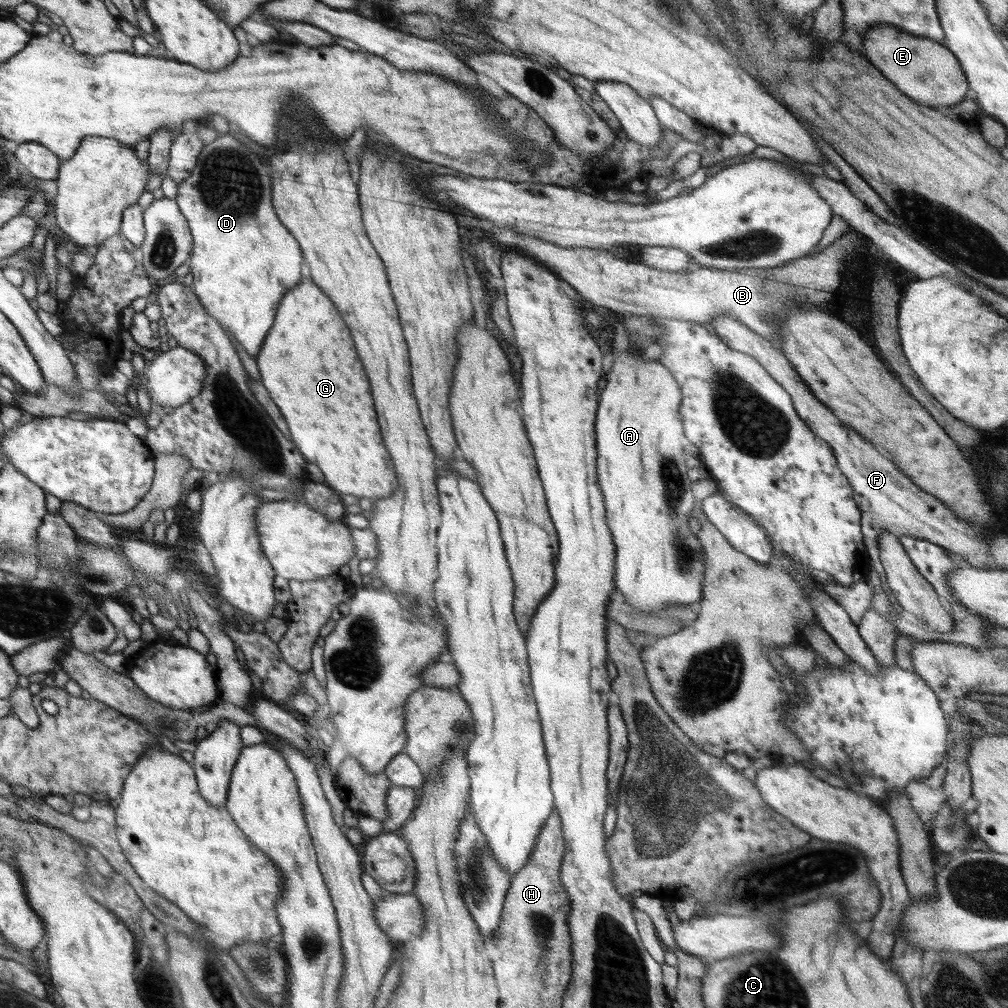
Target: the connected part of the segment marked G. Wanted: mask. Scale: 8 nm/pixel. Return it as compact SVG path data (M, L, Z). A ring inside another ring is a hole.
M307 277L283 296L280 316L275 316L276 328L268 332L268 344L264 344L264 352L259 352L255 358L263 381L261 384L270 392L270 398L286 418L296 448L322 470L321 476L324 476L330 488L342 496L352 494L358 498L382 500L395 494L399 488L395 464L382 442L374 402L370 396L370 384L350 338L350 330L322 290Z

